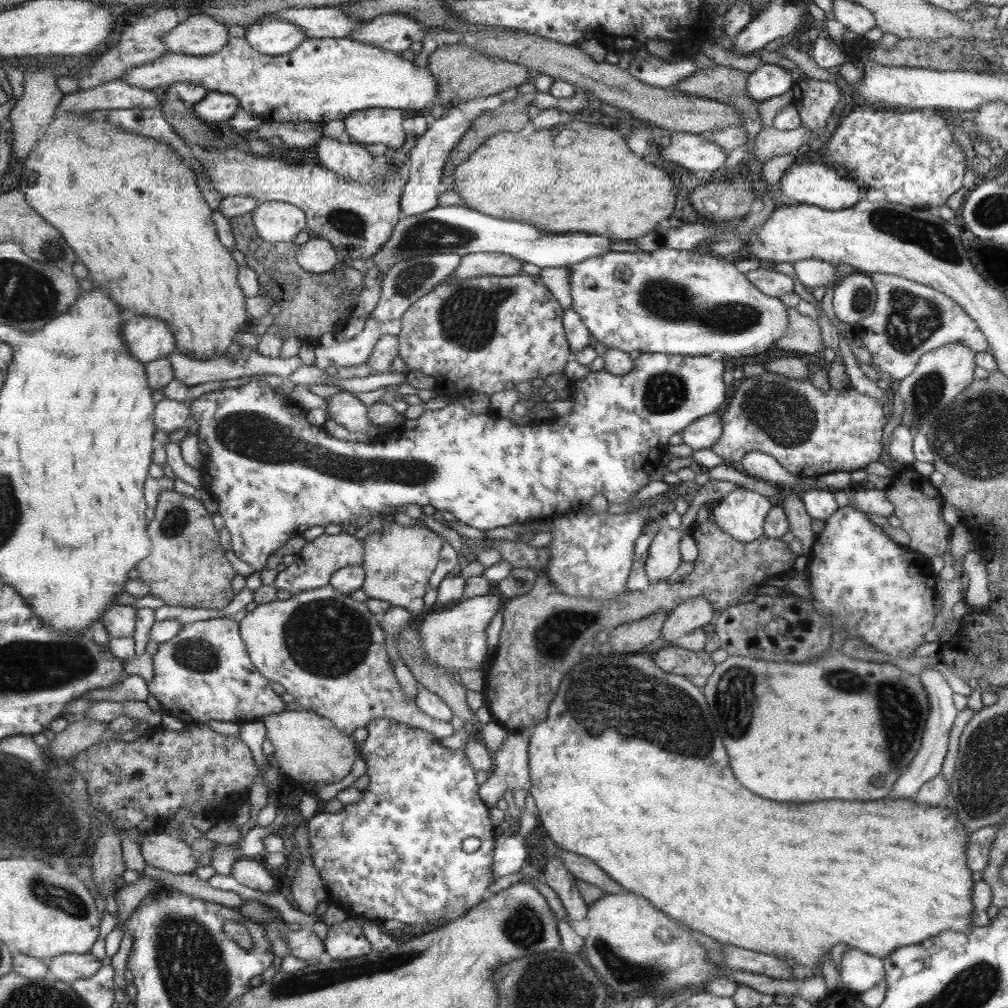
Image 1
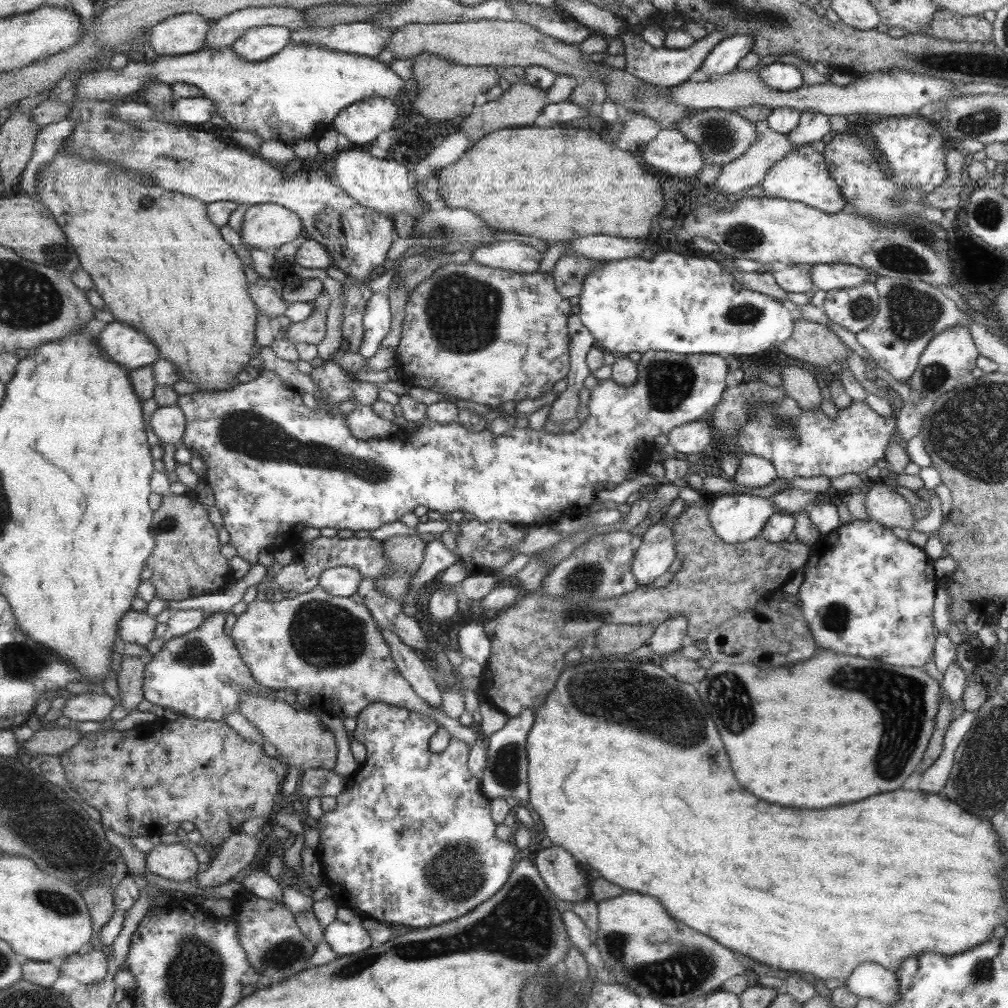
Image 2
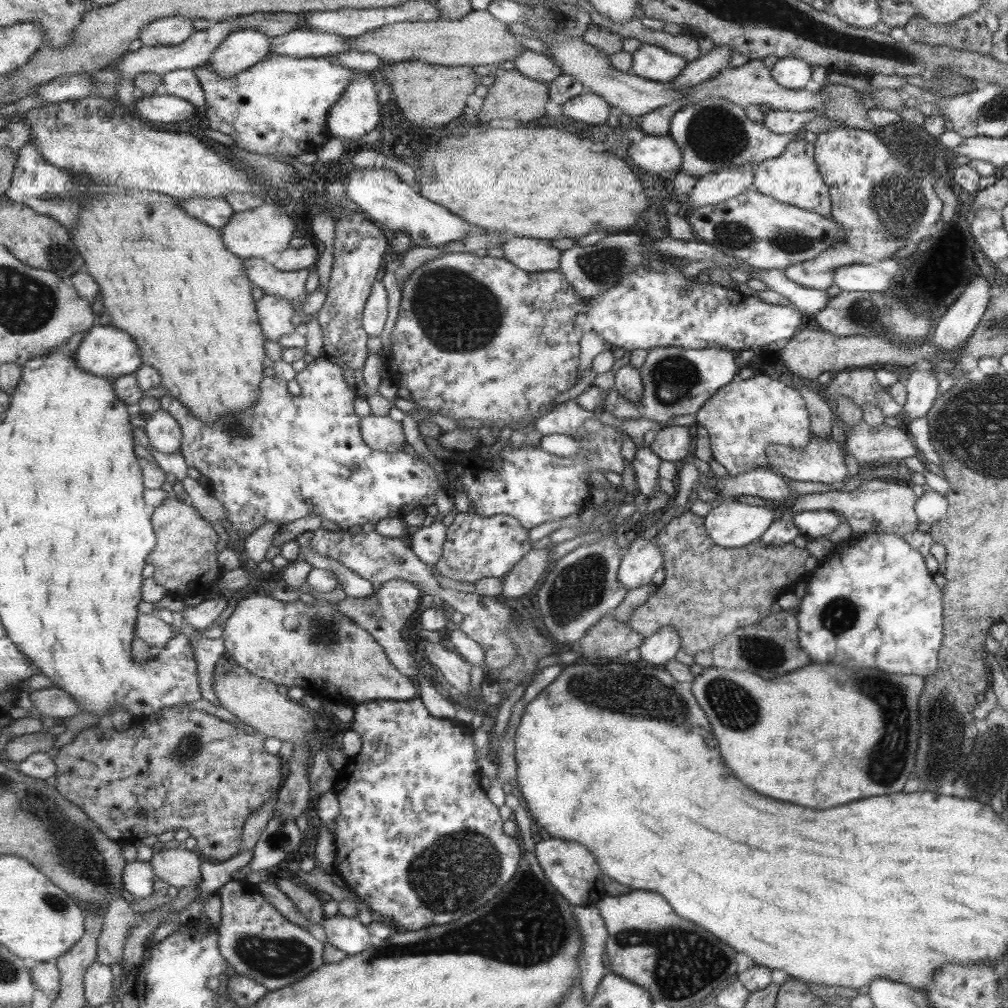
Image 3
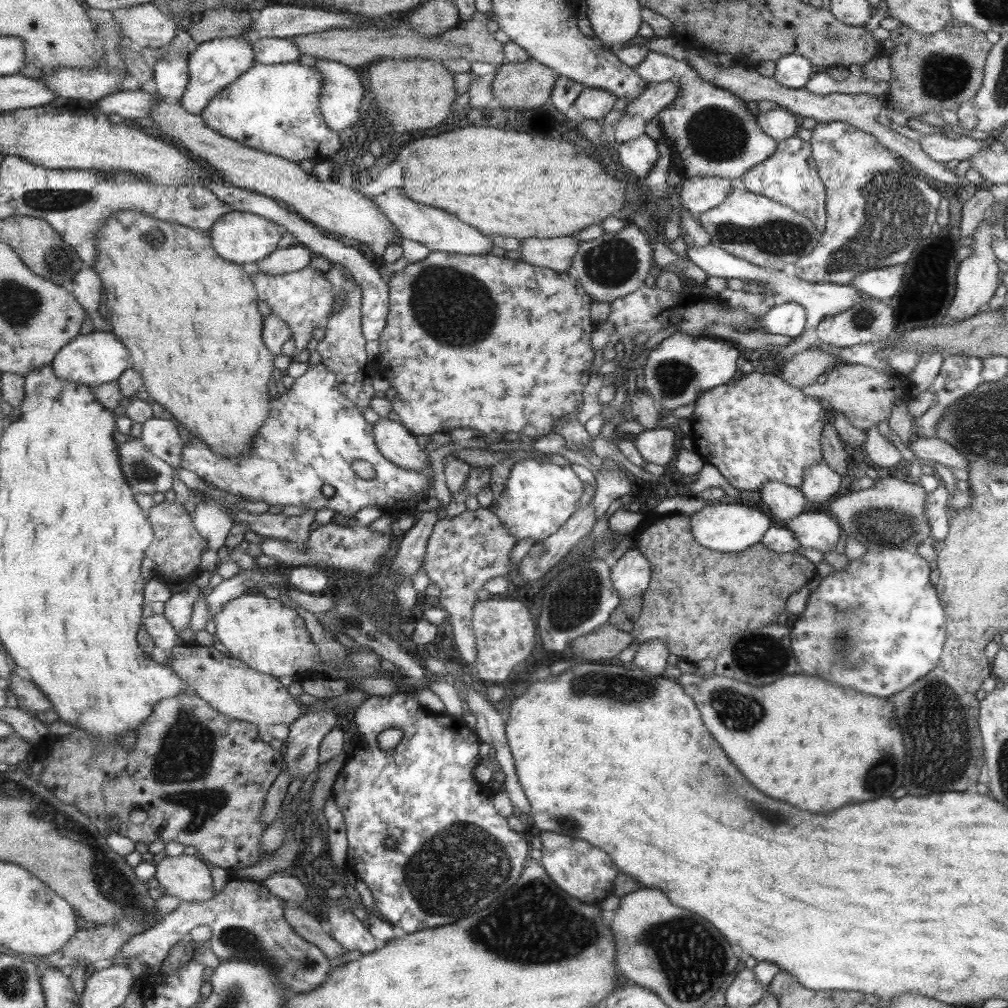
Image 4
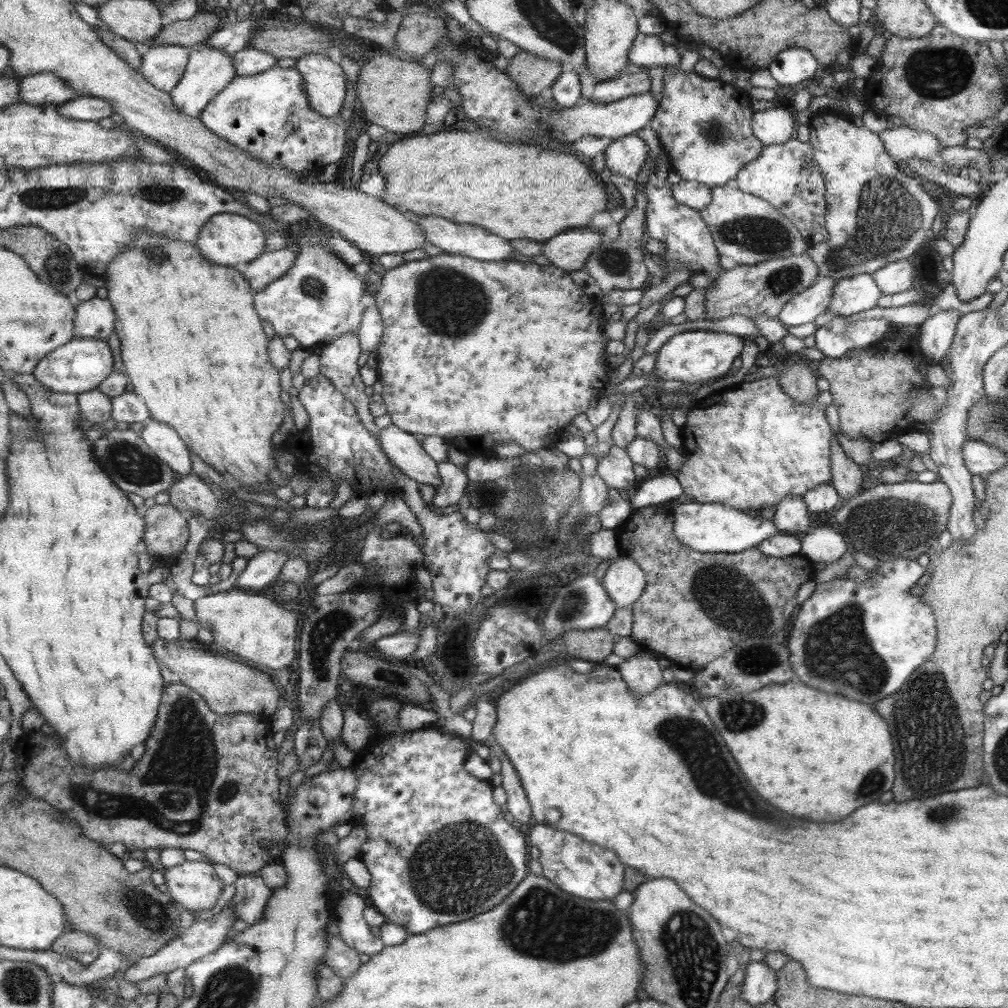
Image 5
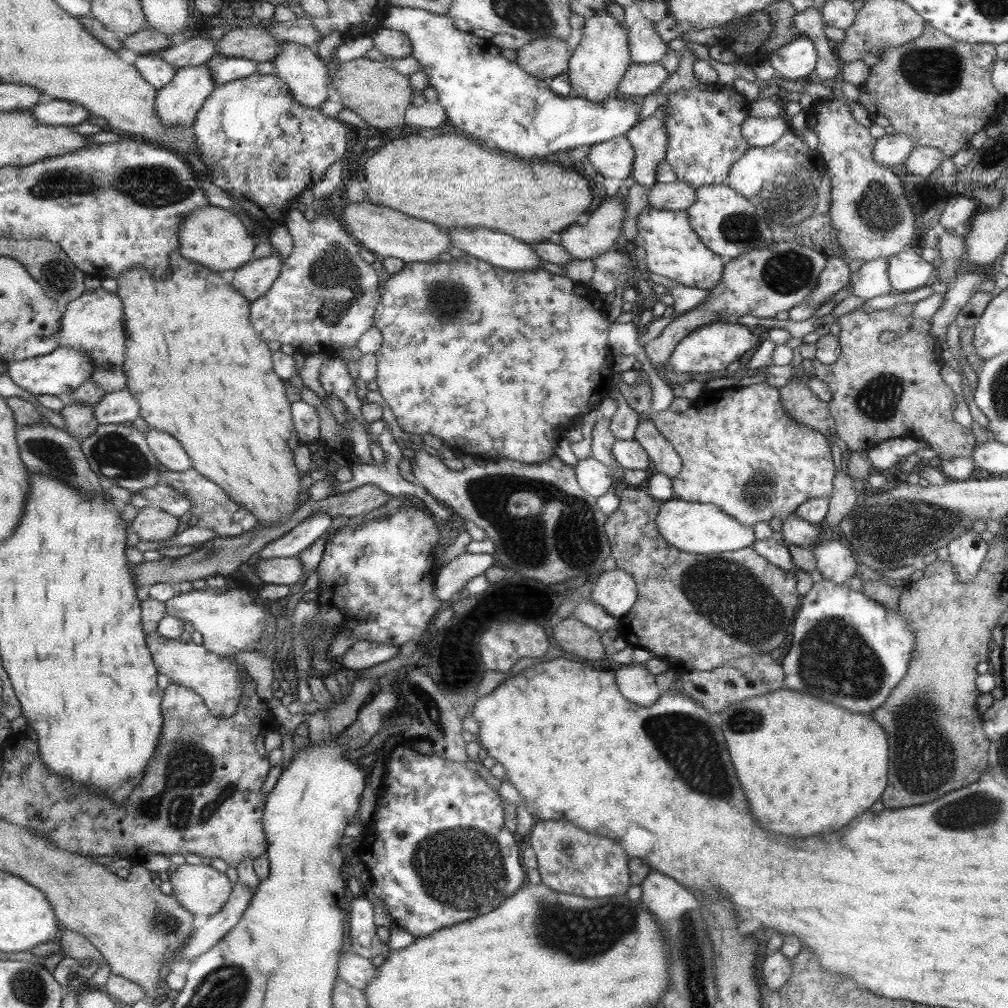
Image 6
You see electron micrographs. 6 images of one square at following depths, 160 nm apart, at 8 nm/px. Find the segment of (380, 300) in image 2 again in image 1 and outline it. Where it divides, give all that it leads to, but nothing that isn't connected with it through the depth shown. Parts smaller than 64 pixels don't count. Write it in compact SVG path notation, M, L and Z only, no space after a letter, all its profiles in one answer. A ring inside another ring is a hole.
M371 313L365 321L364 329L353 339L345 339L341 332L323 334L315 346L313 364L320 369L329 366L337 369L359 366L368 362L384 336L399 335L401 331L401 319L384 321Z

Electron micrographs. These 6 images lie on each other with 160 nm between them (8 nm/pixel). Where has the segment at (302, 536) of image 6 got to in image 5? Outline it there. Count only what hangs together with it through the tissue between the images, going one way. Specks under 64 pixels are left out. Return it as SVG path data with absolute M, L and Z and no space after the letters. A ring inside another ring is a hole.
M255 549L253 557L248 560L245 569L237 578L233 589L242 591L261 590L271 582L280 581L282 566L290 559L287 549Z

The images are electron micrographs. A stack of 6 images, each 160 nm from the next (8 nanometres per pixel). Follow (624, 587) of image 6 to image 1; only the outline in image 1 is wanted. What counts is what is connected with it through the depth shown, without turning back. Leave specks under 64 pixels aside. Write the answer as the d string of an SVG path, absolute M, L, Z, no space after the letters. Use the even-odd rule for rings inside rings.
M665 523L654 533L648 548L644 571L651 582L663 581L682 563L679 558L679 538L683 530L674 530Z

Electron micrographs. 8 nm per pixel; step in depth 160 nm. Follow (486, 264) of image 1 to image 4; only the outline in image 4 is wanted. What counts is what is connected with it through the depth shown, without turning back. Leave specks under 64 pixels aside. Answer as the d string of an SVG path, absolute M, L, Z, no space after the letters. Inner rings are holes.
M575 234L557 238L525 238L519 242L520 247L517 251L521 254L521 261L538 267L550 268L553 272L570 272L571 263L580 245Z

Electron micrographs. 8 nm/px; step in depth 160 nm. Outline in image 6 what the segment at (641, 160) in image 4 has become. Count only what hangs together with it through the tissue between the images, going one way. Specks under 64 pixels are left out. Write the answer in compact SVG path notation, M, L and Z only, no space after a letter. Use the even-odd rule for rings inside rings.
M624 136L603 141L589 147L586 166L595 178L627 178L634 150Z

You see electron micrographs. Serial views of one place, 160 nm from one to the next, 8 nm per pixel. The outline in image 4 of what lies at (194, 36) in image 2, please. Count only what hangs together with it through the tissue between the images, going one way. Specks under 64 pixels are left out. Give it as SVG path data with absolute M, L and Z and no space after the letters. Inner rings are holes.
M155 3L119 10L114 16L137 48L168 48L179 36L178 24Z

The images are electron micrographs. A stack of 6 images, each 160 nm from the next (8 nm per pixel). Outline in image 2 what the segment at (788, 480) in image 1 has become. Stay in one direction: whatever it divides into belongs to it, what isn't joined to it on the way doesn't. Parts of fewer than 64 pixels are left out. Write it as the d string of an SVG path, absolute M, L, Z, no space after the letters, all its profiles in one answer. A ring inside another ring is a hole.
M743 455L732 481L743 488L761 488L775 480L776 474L771 463L762 457Z

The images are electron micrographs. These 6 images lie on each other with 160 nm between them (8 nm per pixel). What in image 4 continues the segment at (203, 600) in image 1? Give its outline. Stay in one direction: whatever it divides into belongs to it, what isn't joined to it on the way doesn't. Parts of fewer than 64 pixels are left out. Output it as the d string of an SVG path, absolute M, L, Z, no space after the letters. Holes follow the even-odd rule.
M163 501L148 511L151 525L155 532L154 542L146 550L146 556L155 562L155 574L169 584L192 582L201 570L203 551L208 545L207 539L195 527L194 518L189 516L179 502Z

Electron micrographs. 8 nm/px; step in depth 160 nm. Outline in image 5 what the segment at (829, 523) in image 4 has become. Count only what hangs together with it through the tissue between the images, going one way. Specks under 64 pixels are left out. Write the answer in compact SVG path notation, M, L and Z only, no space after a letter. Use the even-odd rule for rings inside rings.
M829 526L811 528L807 533L801 534L799 539L799 555L807 558L812 564L817 562L831 564L850 550L849 544L839 530Z

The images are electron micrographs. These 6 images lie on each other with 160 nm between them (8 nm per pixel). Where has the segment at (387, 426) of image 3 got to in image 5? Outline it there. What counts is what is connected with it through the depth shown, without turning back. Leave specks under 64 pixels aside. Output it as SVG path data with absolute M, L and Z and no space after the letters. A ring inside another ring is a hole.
M396 425L381 430L381 435L382 450L411 480L419 485L440 485L442 480L436 468L437 463L427 456L413 435L407 434Z

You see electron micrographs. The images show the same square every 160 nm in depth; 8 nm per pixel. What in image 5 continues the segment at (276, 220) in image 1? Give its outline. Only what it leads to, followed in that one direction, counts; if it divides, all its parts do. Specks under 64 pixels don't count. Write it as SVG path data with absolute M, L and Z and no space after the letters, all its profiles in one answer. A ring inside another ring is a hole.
M231 213L213 215L212 219L203 225L196 243L207 260L227 267L234 267L239 262L253 262L266 251L265 234L261 227L250 217Z

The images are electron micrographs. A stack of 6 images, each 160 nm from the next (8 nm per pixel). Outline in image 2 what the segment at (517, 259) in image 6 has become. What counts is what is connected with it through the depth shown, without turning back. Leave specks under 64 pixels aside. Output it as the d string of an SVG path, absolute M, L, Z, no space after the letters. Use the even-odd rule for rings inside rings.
M361 150L343 152L333 158L335 160L334 179L336 184L349 193L349 196L354 197L359 204L393 216L400 212L406 212L414 219L420 218L430 210L428 204L419 198L416 190L410 185L411 179L407 172L407 166L403 166L394 159L375 158Z

